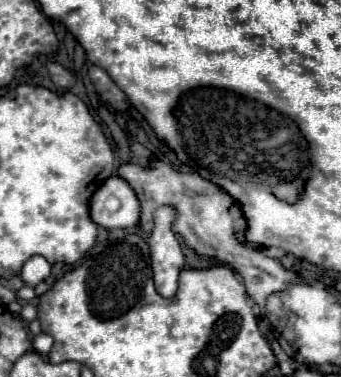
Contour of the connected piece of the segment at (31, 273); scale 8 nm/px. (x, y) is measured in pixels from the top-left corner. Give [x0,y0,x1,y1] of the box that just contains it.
[19,255,51,287]

